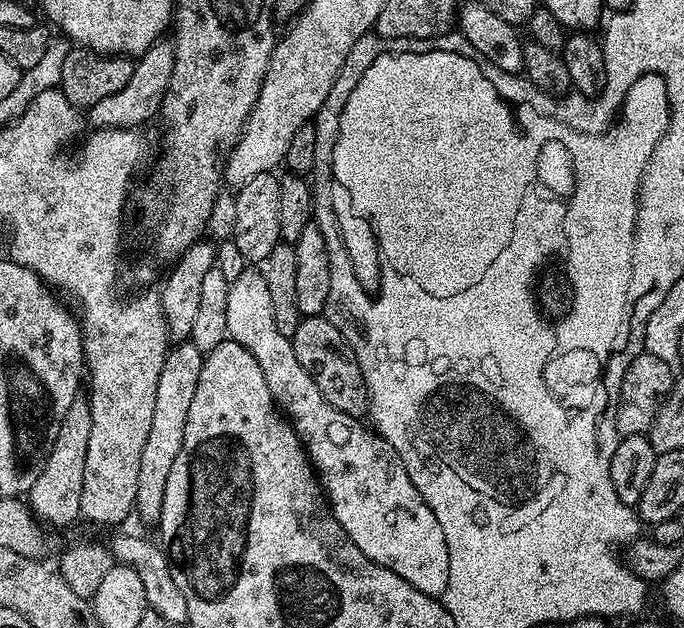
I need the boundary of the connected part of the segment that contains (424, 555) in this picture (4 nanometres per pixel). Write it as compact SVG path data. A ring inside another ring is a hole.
M245 267L244 273L229 283L228 297L226 298L226 330L228 331L228 339L238 342L238 346L246 346L246 350L250 350L250 354L254 354L254 359L258 361L262 375L266 378L266 386L270 386L273 404L283 413L288 423L292 425L292 429L296 431L296 435L300 437L304 451L307 452L313 469L318 473L322 491L331 507L334 518L340 523L342 530L346 530L346 534L354 542L354 546L358 546L358 550L362 550L362 554L366 554L366 558L378 562L378 566L386 566L386 570L394 570L394 574L398 574L398 578L406 578L406 582L410 582L410 586L414 586L414 590L422 590L422 594L427 596L443 597L446 582L450 578L450 554L446 550L446 534L442 534L442 526L438 526L438 518L434 518L430 506L426 506L422 494L418 494L418 490L410 482L410 478L406 474L406 466L394 450L394 446L390 446L390 442L386 442L371 427L365 426L363 428L357 417L342 414L342 410L330 406L330 402L326 402L326 398L322 398L322 390L318 390L318 386L314 386L314 378L310 378L310 374L306 374L306 370L302 370L302 362L298 362L298 358L294 358L294 346L291 339L281 334L278 326L274 326L274 306L270 303L270 290L266 286L266 278L262 278L262 274L255 267Z

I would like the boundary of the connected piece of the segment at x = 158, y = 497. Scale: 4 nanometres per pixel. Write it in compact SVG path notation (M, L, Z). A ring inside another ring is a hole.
M176 342L168 349L168 357L166 362L162 362L162 374L158 374L158 390L154 393L154 419L150 421L150 435L146 438L146 446L142 446L142 466L138 466L138 494L136 495L135 515L140 515L140 520L144 524L159 525L160 515L162 514L162 498L166 494L166 478L170 478L170 466L174 462L174 458L178 458L178 450L182 450L182 434L186 430L186 418L190 414L190 402L194 398L194 386L198 386L198 374L202 374L202 366L204 365L205 353L198 350L198 346L194 346L191 342Z

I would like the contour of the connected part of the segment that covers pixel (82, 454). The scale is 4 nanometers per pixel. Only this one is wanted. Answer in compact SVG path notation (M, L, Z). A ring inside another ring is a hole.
M77 394L74 402L70 402L70 410L66 410L66 418L62 418L62 426L58 426L58 438L54 438L54 446L50 446L50 458L46 458L42 474L38 474L34 486L30 486L26 493L32 514L45 525L64 528L81 519L82 474L86 472L86 449L90 446L91 425L88 401Z

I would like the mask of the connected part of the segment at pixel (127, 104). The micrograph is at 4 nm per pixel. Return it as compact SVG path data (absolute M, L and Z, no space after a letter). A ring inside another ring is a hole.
M161 38L147 48L140 56L135 57L132 65L132 77L118 94L110 94L110 98L102 98L102 102L94 102L94 106L87 109L86 116L92 119L91 127L98 128L134 128L147 120L160 116L160 107L166 98L166 90L170 86L170 74L174 74L175 43L171 39Z

